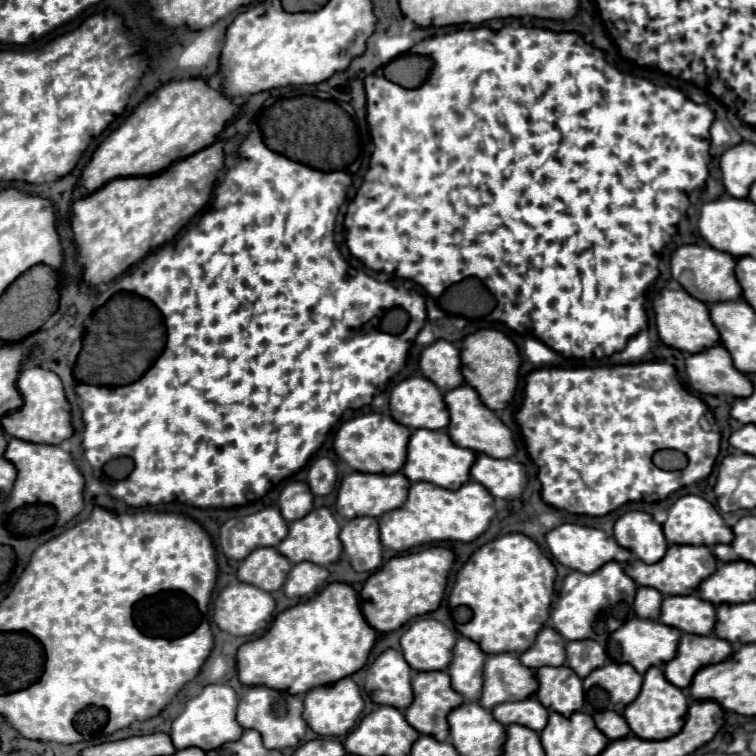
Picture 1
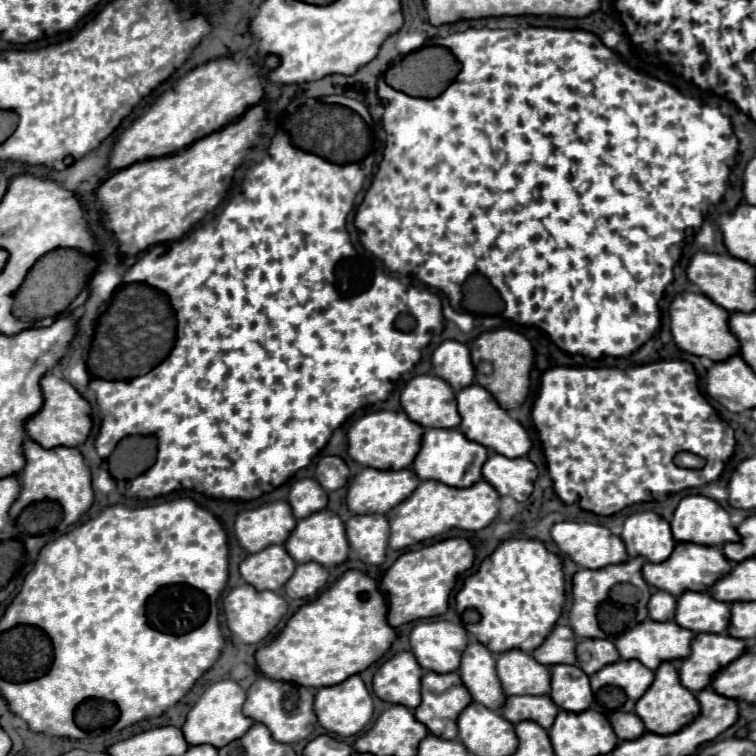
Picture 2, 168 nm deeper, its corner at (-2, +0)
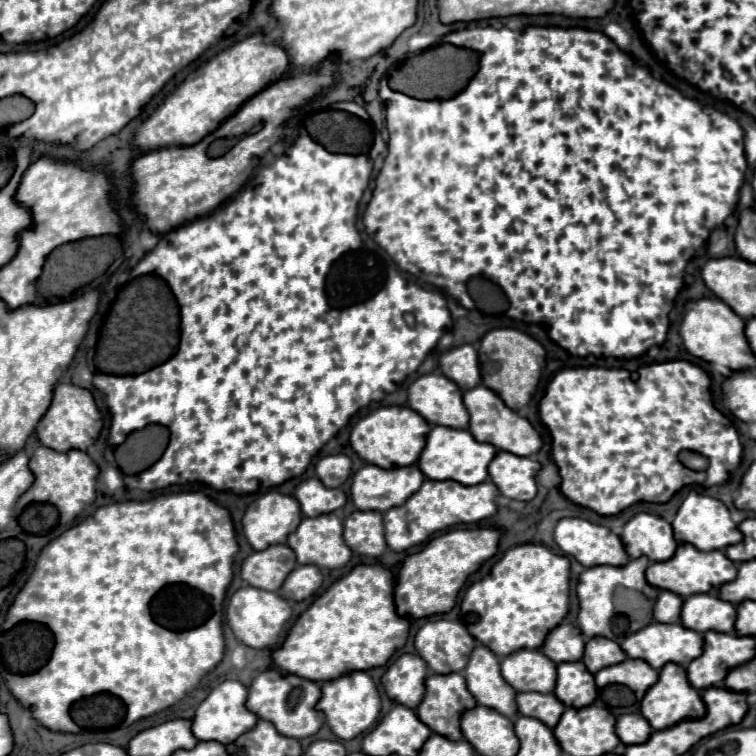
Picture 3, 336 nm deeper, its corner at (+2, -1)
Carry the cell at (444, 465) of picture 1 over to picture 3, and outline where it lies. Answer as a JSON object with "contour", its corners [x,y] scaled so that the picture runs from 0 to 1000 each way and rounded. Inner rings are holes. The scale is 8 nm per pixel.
{"contour":[[[574,565],[566,573],[563,591],[556,602],[553,618],[566,634],[587,636],[598,634],[611,642],[632,642],[646,634],[646,615],[656,602],[656,591],[646,586],[635,586],[619,567],[598,567],[598,565]]]}

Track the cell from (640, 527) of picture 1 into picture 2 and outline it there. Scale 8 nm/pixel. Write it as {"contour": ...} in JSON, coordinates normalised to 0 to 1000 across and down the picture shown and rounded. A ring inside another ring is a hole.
{"contour":[[[841,677],[831,683],[820,712],[836,738],[849,735],[865,746],[878,743],[894,722],[886,693],[868,677]]]}

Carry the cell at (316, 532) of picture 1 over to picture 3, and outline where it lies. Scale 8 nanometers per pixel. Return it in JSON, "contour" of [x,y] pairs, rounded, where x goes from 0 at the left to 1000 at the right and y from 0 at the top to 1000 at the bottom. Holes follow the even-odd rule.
{"contour":[[[442,679],[423,684],[402,684],[397,700],[381,710],[381,721],[389,726],[394,745],[413,745],[431,753],[455,750],[466,729],[452,713],[452,689]]]}

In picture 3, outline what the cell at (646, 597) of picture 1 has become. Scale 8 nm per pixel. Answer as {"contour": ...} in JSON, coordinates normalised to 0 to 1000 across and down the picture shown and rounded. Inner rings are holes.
{"contour":[[[876,782],[868,800],[865,800],[865,819],[868,821],[884,821],[884,824],[897,824],[899,821],[899,808],[902,808],[902,790],[889,784],[889,782]]]}

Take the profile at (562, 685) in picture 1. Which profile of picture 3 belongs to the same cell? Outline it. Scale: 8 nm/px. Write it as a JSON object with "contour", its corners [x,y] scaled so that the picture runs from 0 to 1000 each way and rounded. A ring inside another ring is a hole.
{"contour":[[[762,874],[738,880],[733,917],[735,922],[741,922],[741,927],[746,927],[749,935],[775,935],[786,930],[791,911],[786,903],[786,893],[770,874]]]}

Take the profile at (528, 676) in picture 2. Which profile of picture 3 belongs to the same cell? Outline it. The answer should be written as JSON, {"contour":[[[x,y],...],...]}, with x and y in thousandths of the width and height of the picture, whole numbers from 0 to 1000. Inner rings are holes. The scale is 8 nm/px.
{"contour":[[[688,858],[667,869],[664,893],[683,914],[730,917],[735,909],[735,877],[714,858]]]}

